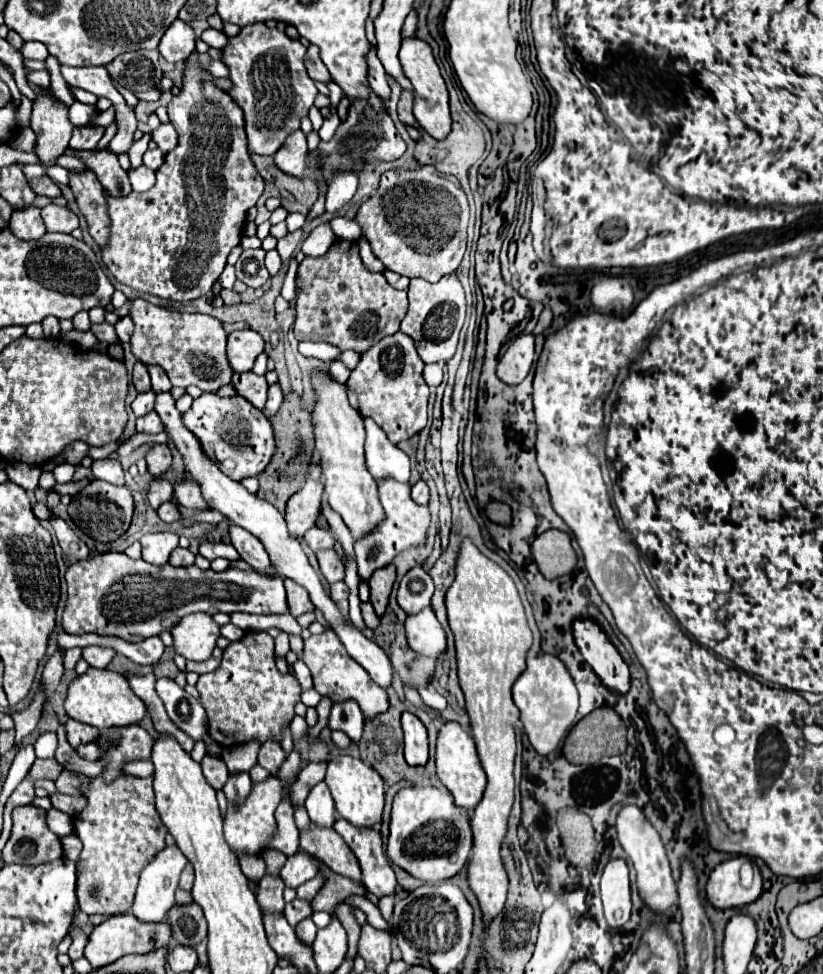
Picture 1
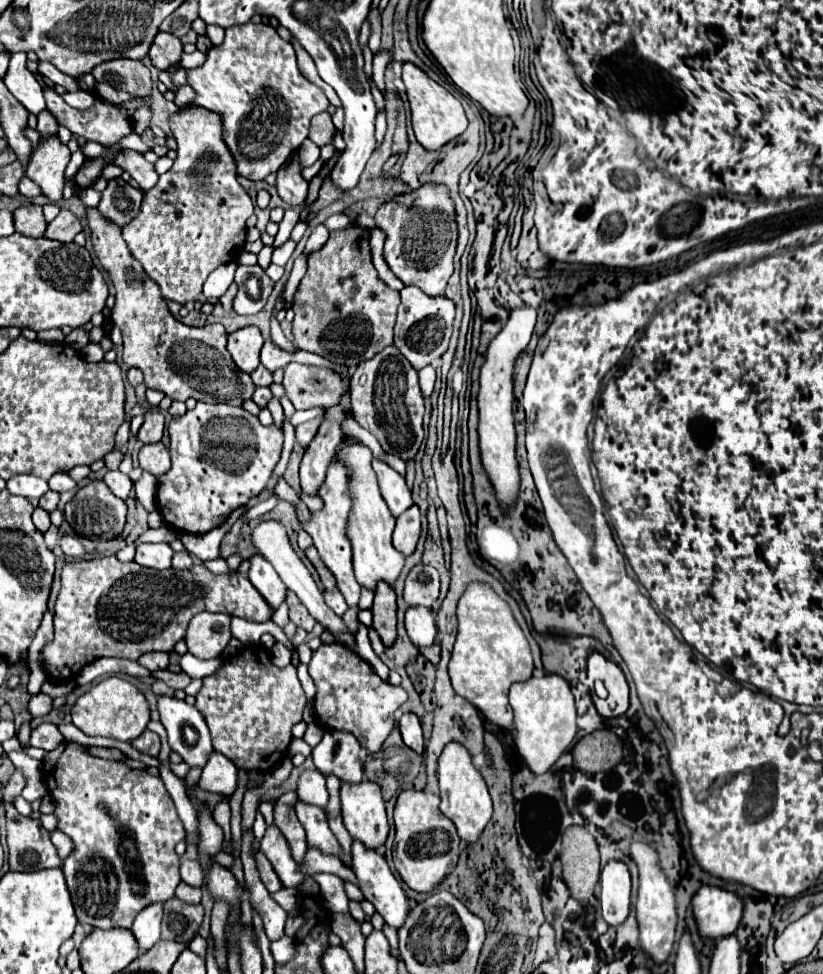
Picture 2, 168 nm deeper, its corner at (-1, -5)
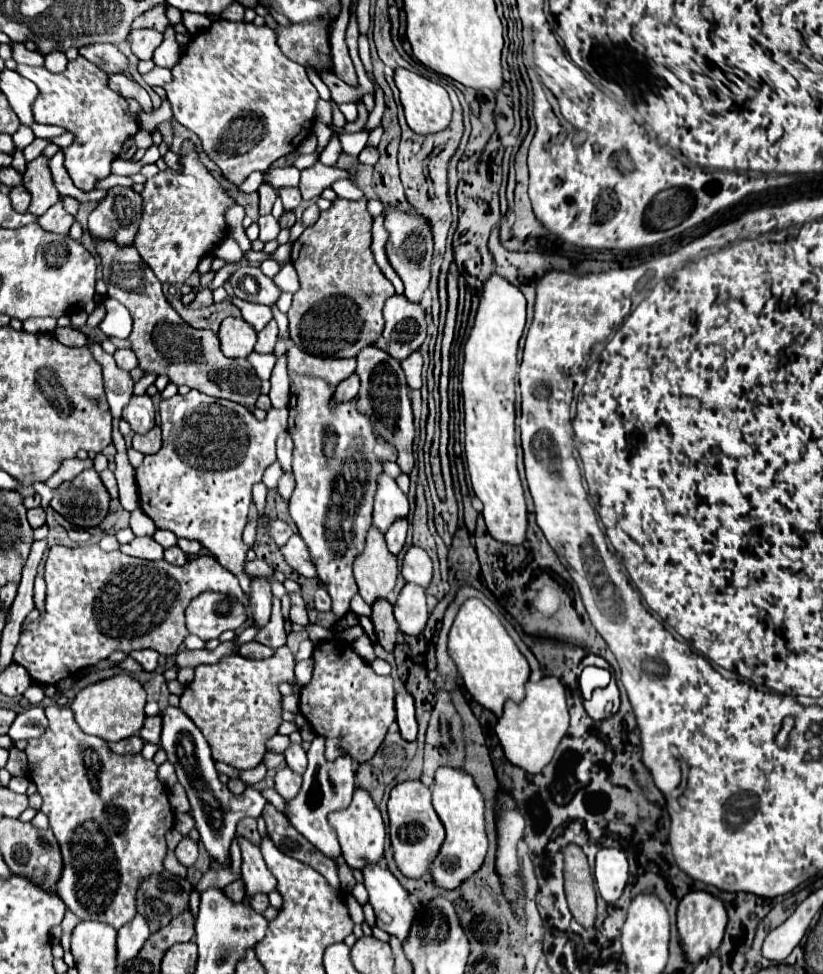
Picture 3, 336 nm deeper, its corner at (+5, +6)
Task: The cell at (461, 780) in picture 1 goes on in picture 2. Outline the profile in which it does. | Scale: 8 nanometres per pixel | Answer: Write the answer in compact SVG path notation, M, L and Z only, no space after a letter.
M457 742L447 744L439 758L437 778L439 778L439 788L441 788L441 812L455 824L459 838L467 846L477 844L487 822L491 820L493 804L491 804L487 784L485 784L483 776L475 770L469 752L463 746L459 746Z

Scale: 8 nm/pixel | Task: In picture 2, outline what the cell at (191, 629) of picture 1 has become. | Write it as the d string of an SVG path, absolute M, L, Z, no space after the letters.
M199 612L193 616L187 628L187 648L197 658L217 658L223 648L233 638L231 634L231 616L227 614L213 614L213 612Z

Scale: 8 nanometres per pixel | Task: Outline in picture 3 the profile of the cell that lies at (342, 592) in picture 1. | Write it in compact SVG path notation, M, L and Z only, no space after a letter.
M325 587L315 591L315 609L317 611L329 611L331 609L331 597L329 597Z

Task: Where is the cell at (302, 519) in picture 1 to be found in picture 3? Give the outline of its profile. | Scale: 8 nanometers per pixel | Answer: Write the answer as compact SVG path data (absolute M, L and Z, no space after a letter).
M351 375L349 379L345 379L345 383L337 385L331 403L335 405L335 403L343 403L343 401L347 403L347 401L351 401L351 399L357 395L357 387L359 387L359 383L357 383L357 375Z

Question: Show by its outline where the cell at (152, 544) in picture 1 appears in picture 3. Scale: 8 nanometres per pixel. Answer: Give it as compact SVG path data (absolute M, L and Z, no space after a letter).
M135 537L131 543L121 545L121 551L127 555L133 555L133 557L157 561L163 557L165 549L153 537Z

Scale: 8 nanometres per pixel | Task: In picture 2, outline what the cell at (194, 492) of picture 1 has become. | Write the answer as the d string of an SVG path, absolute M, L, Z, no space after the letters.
M197 402L193 410L169 422L169 438L171 468L159 478L157 510L177 532L207 534L265 488L281 456L283 428L261 426L257 416L225 402Z

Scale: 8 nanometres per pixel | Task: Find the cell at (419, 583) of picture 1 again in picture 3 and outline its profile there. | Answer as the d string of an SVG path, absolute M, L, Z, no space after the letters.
M411 547L405 553L401 575L407 583L417 583L419 587L427 589L431 583L431 559L421 547Z

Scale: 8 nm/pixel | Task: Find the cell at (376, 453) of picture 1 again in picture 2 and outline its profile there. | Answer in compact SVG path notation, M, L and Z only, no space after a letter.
M373 460L373 470L377 474L377 482L379 482L383 500L387 502L387 508L391 510L391 514L395 518L413 506L411 490L407 488L405 478L401 474L397 474L391 466L387 466L379 460Z

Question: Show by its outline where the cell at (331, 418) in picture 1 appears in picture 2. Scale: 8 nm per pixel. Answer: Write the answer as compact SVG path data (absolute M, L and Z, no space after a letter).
M363 444L347 446L347 448L343 448L343 458L345 458L345 464L351 468L349 488L351 488L353 508L351 508L351 514L347 520L347 536L349 536L351 546L353 546L355 578L363 588L375 592L377 582L387 582L389 586L395 584L395 580L399 578L399 574L403 570L405 556L399 554L391 544L395 518L391 516L387 504L383 502L383 498L379 494L377 478L375 478L375 472L371 468L371 460L373 460L371 450Z

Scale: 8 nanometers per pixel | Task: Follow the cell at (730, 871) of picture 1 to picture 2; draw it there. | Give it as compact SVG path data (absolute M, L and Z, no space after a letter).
M703 886L693 896L693 916L701 938L723 938L735 934L743 914L743 902L717 886Z

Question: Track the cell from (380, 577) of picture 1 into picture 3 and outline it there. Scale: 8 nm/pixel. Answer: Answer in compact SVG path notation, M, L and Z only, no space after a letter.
M377 599L371 607L371 621L375 627L375 637L385 651L393 651L395 635L397 635L397 621L393 617L393 605L387 599Z

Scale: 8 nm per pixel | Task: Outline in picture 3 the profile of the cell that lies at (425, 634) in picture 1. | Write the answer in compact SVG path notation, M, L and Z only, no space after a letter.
M407 583L401 589L397 603L393 605L393 611L399 629L405 635L419 635L429 619L429 611L425 605L425 591L413 583Z

